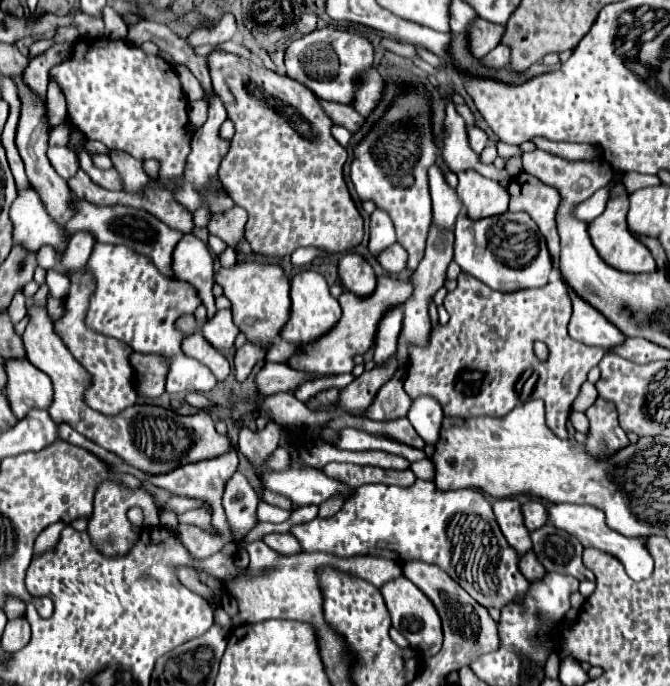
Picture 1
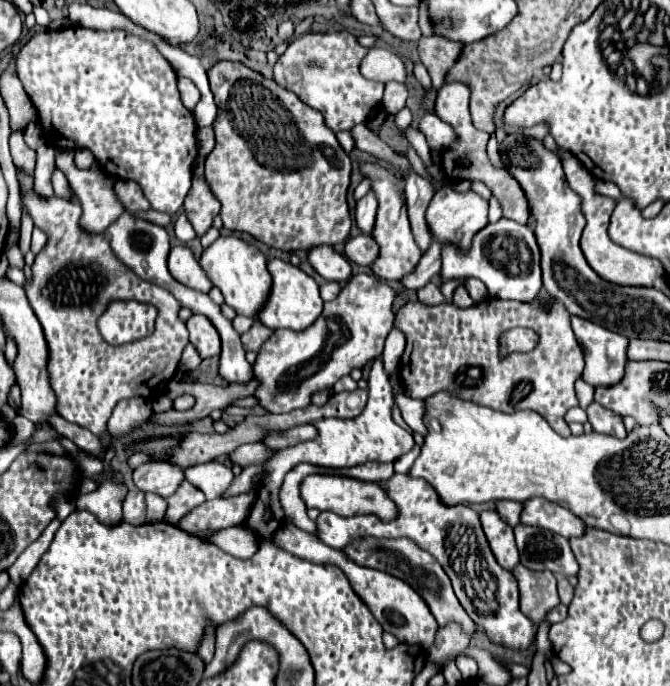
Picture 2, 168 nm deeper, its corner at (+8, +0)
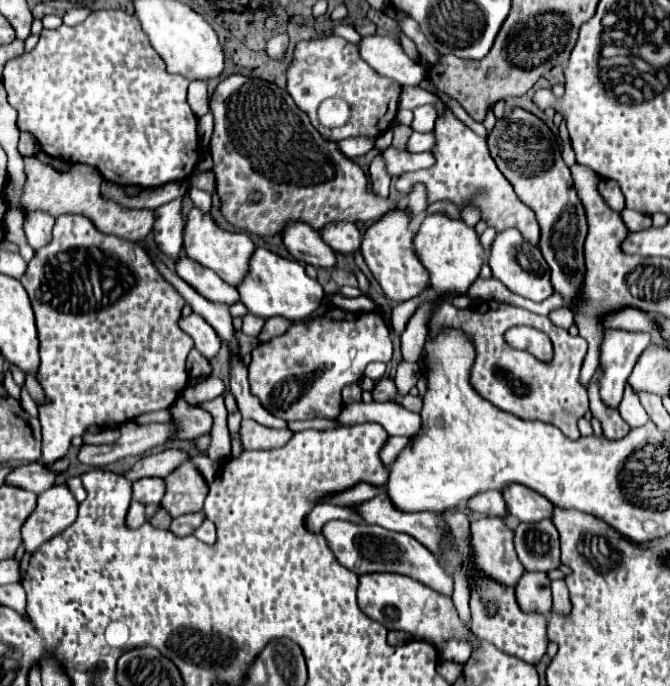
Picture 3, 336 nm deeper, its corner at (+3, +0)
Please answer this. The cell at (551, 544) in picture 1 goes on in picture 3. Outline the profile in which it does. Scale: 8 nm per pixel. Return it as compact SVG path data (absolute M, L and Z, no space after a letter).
M550 520L518 524L514 548L518 560L530 572L548 572L560 564L560 540Z

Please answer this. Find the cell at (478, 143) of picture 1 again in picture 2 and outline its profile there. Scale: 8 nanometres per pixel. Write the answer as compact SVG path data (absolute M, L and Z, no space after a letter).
M435 114L423 116L419 130L425 134L429 146L435 150L441 150L441 152L445 152L447 146L453 146L453 142L457 140L457 136L453 134L455 132L453 126L451 124L447 126L447 122L439 120L439 116L435 116Z

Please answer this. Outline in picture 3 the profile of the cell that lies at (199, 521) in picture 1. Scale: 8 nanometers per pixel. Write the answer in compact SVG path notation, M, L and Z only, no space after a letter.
M192 460L182 462L172 474L168 474L164 478L164 486L166 486L166 492L164 492L164 498L160 500L160 506L172 518L202 510L204 498L208 494L208 482L196 470Z

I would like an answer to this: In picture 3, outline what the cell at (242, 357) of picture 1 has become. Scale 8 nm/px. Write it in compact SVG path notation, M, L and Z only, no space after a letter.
M274 316L274 318L268 318L266 324L264 324L264 330L260 332L258 340L260 342L268 342L270 338L276 338L276 336L282 336L288 328L290 328L290 320L282 318L282 316Z

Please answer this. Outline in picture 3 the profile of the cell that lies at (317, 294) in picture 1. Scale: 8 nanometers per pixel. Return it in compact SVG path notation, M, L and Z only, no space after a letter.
M266 248L254 250L248 264L248 274L236 288L240 292L240 300L244 302L250 314L256 314L262 318L284 316L284 318L290 318L292 322L298 322L310 316L324 298L324 290L320 282L312 280L300 262L286 260Z

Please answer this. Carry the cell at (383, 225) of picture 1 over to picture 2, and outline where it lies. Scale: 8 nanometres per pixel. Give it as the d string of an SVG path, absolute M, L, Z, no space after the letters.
M369 192L365 198L357 202L355 210L355 222L363 234L371 234L375 228L375 216L377 216L377 198L373 192Z

